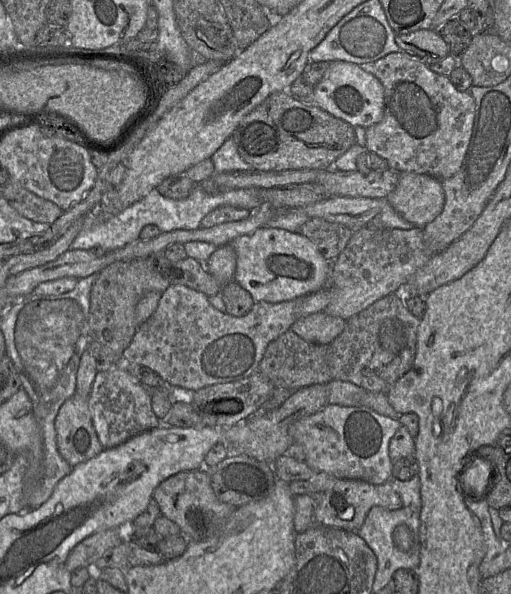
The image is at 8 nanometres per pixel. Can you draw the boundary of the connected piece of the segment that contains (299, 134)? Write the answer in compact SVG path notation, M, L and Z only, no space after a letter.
M288 91L275 92L267 97L242 119L230 139L233 139L241 158L259 171L333 169L334 161L356 144L354 128L350 124L318 106L303 103Z

